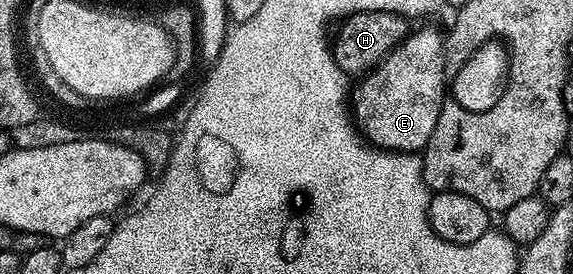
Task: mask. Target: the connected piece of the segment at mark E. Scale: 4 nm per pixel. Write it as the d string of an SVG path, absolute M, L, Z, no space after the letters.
M418 30L407 34L402 45L391 52L380 65L375 66L369 74L361 79L358 91L352 94L352 117L367 142L371 145L379 146L382 150L397 150L403 154L412 154L425 150L428 140L432 136L432 128L436 128L436 120L440 120L440 108L442 103L448 98L448 75L446 73L446 51L444 49L444 38L441 33L437 34L434 30Z

